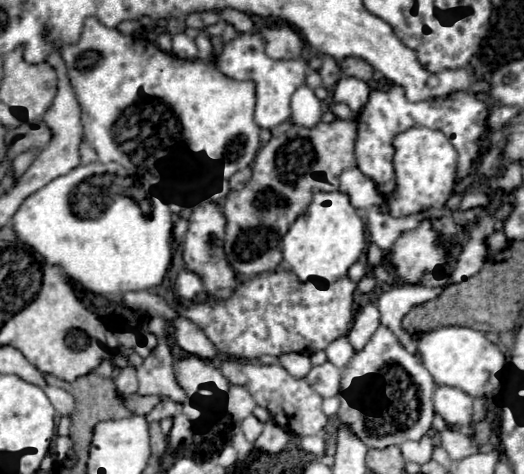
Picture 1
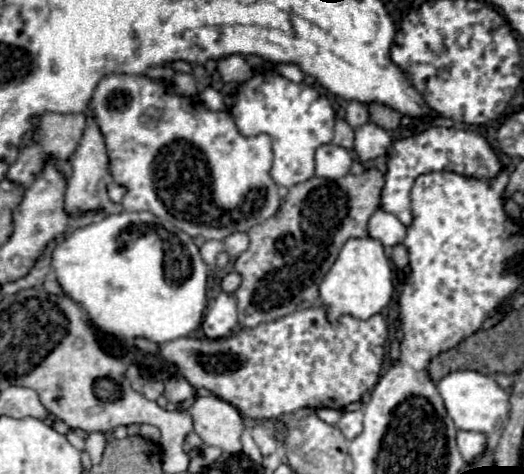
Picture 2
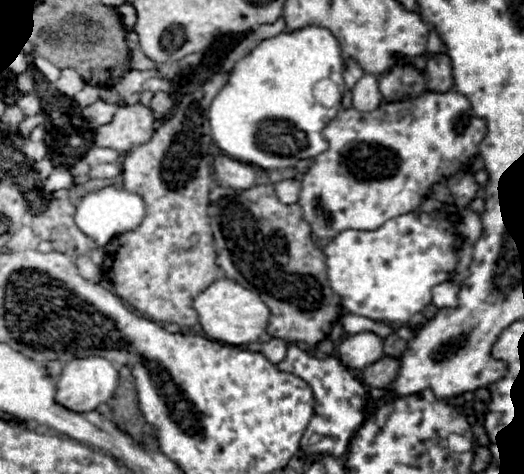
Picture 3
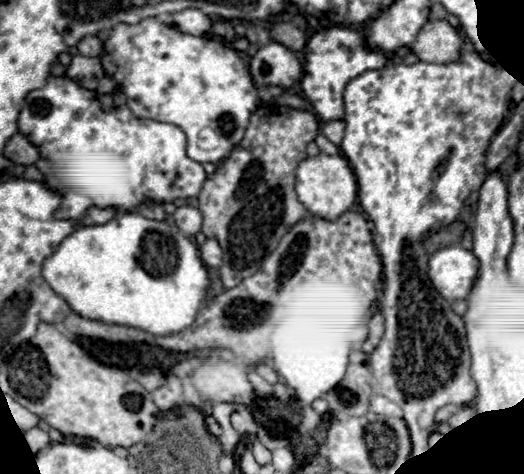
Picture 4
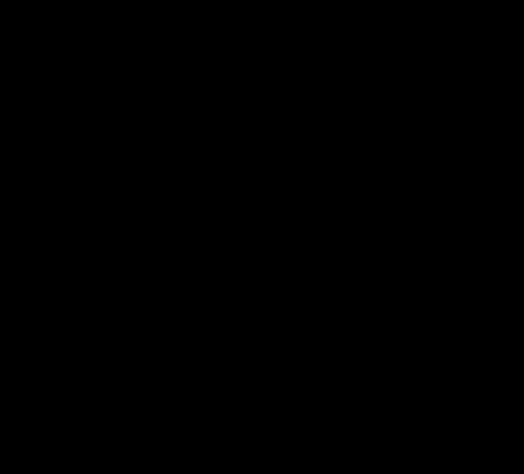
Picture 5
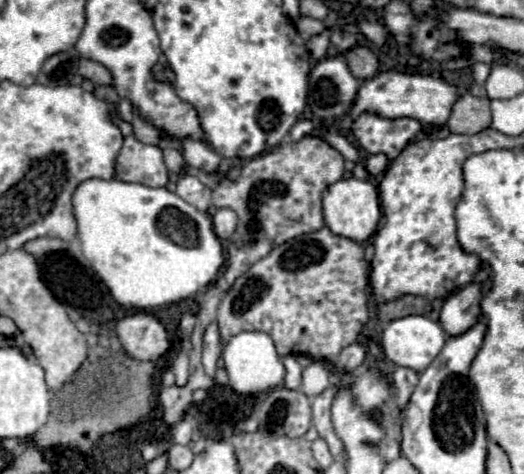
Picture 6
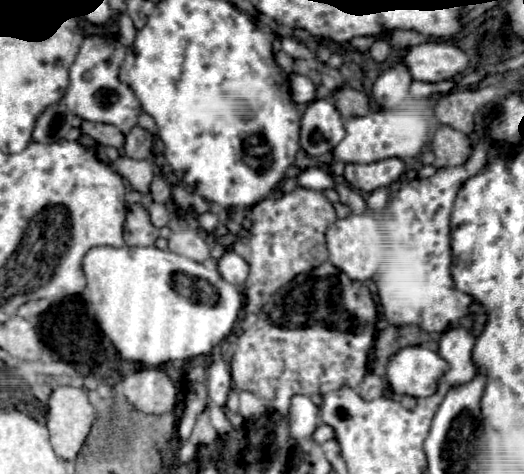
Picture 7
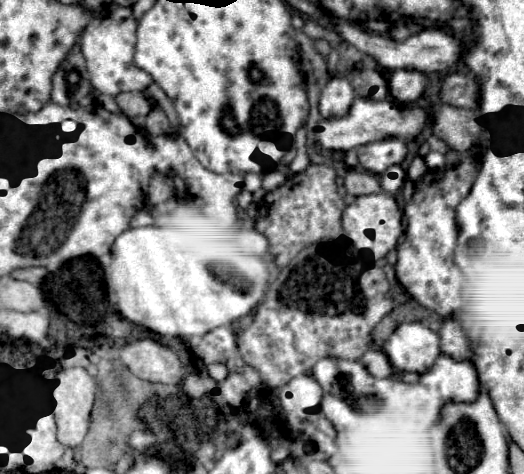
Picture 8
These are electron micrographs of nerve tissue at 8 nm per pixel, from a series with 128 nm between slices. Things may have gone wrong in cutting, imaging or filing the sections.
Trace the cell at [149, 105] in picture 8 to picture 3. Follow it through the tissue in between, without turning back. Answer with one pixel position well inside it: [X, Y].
[438, 76]

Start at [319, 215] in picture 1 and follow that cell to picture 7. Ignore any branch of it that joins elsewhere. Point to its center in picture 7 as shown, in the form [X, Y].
[357, 245]

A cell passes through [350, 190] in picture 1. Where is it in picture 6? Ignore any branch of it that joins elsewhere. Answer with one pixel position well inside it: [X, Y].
[376, 165]

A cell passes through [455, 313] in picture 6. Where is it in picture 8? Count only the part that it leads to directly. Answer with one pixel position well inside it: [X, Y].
[454, 342]

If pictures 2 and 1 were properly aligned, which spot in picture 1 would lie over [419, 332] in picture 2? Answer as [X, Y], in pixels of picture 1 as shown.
[395, 284]

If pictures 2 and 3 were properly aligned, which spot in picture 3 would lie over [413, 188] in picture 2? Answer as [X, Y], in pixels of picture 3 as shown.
[301, 380]

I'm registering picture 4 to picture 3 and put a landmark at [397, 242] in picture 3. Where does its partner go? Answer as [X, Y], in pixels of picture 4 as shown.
[172, 97]

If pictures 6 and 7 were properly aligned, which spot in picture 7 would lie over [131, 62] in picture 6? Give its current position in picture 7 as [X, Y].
[120, 120]

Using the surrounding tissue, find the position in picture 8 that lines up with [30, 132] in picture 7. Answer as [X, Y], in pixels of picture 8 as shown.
[46, 99]

